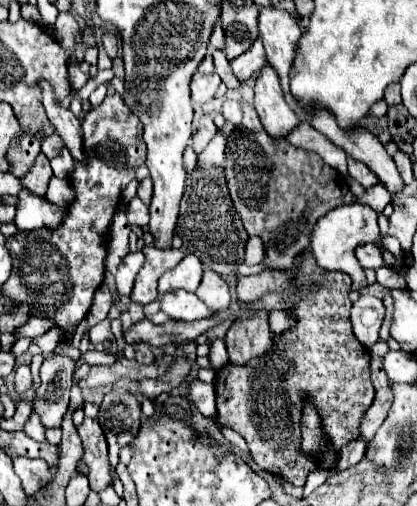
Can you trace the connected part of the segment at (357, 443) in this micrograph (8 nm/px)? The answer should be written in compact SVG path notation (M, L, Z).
M361 438L343 446L340 450L340 460L338 461L338 466L334 469L334 473L358 464L365 456L366 448L367 443Z

